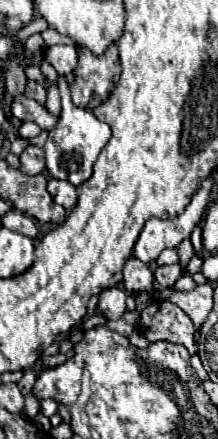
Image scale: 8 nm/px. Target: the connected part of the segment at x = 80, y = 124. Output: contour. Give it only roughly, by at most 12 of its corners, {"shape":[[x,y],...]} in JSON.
{"shape":[[73,105],[63,111],[43,147],[51,177],[77,187],[111,139],[107,123]]}

